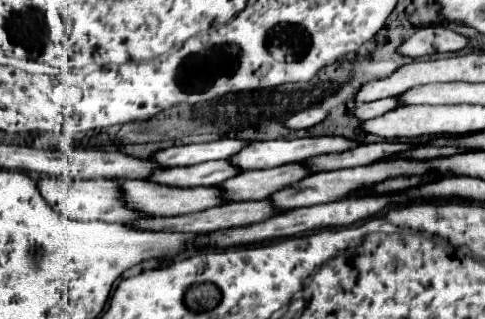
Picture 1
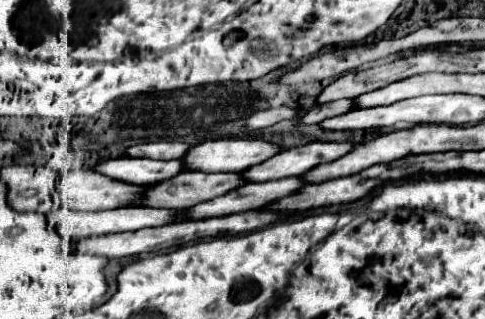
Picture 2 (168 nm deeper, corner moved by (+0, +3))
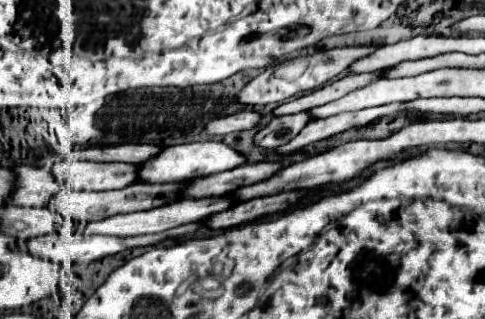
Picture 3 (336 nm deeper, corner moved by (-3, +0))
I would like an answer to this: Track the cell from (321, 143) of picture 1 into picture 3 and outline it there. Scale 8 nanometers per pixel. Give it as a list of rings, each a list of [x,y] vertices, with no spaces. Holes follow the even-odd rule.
[[[218,141],[172,145],[172,147],[162,149],[154,159],[148,159],[146,163],[140,165],[142,167],[140,183],[180,183],[180,181],[188,181],[194,177],[202,177],[202,175],[228,171],[242,163],[246,163],[246,159],[240,153],[236,153],[234,149],[230,149],[228,145],[218,143]]]

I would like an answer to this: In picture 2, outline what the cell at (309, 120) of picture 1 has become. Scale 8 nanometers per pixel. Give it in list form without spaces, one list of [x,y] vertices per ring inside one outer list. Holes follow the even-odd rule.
[[[281,106],[281,108],[269,108],[269,110],[263,110],[263,112],[257,112],[253,116],[247,118],[247,126],[253,128],[253,130],[261,130],[261,128],[267,128],[267,126],[273,126],[277,122],[283,122],[283,120],[291,120],[295,118],[297,112],[287,108],[287,106]]]

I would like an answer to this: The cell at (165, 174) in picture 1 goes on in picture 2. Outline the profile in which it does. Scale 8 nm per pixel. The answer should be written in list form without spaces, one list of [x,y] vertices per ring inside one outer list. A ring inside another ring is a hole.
[[[115,158],[99,162],[95,170],[115,180],[123,180],[137,186],[151,186],[185,172],[185,164],[183,160],[161,162],[149,158]]]

